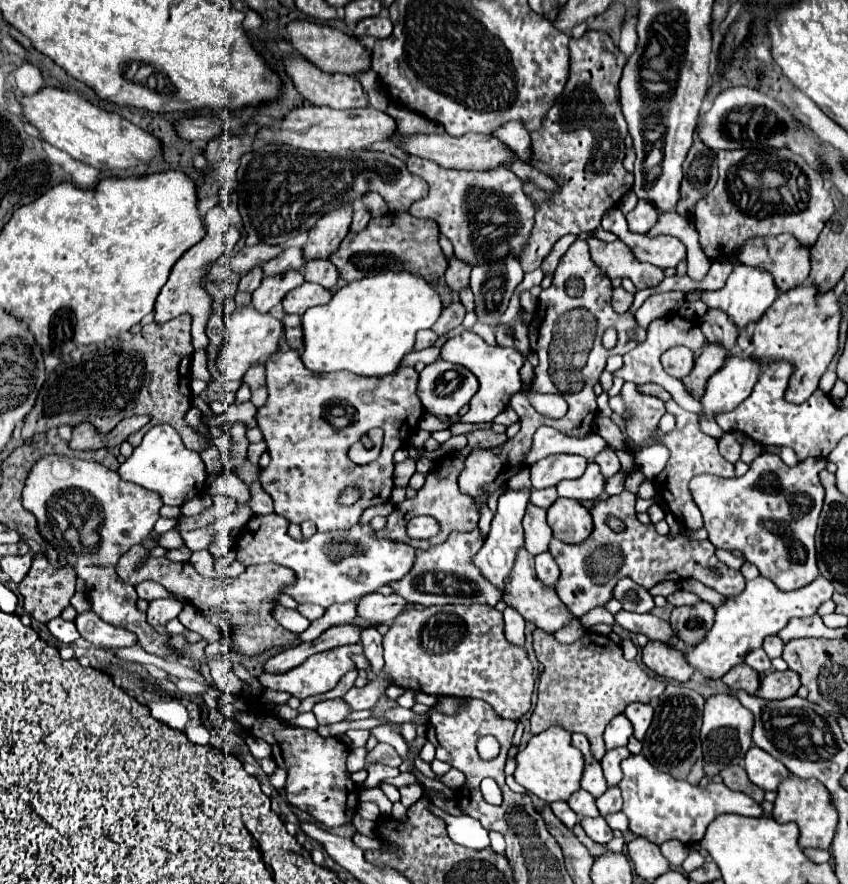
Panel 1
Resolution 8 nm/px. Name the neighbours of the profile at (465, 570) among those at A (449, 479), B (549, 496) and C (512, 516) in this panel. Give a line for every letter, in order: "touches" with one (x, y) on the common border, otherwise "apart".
A: touches (446, 539)
B: apart
C: touches (479, 570)

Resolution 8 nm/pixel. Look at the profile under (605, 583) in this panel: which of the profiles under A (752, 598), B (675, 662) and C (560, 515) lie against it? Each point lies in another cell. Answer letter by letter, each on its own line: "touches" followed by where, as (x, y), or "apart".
A: touches (740, 593)
B: apart
C: touches (576, 544)

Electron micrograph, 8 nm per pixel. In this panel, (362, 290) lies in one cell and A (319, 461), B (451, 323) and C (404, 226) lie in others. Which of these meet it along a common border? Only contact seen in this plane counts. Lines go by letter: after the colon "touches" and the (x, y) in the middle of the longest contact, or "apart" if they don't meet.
A: touches (342, 369)
B: touches (437, 318)
C: touches (394, 272)

